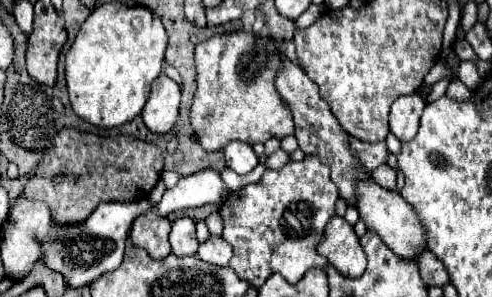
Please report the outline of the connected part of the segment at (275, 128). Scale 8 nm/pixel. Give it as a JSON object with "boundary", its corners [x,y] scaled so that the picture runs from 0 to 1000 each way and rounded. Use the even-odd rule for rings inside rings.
{"boundary":[[[461,108],[445,121],[429,121],[425,135],[413,135],[396,162],[396,222],[400,222],[400,310],[388,364],[388,418],[400,444],[400,471],[409,492],[425,512],[453,505],[465,478],[486,471],[502,485],[539,485],[547,465],[575,471],[579,458],[596,458],[596,397],[591,370],[579,357],[571,316],[559,296],[559,263],[575,236],[575,195],[571,195],[571,155],[559,141],[555,121],[530,114],[518,121],[514,148],[514,108]]]}

